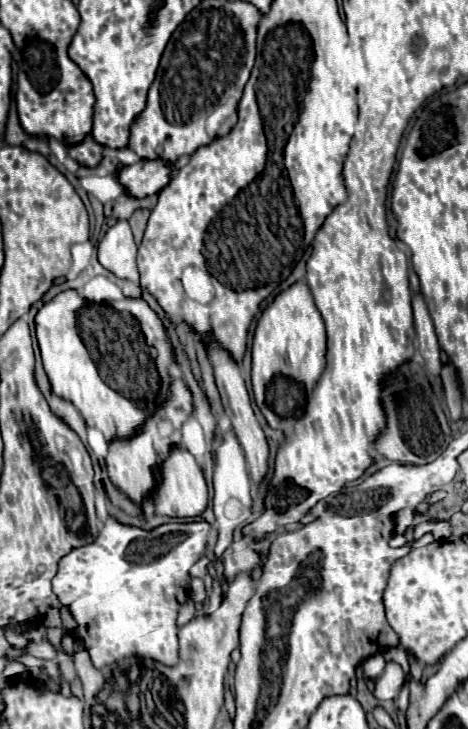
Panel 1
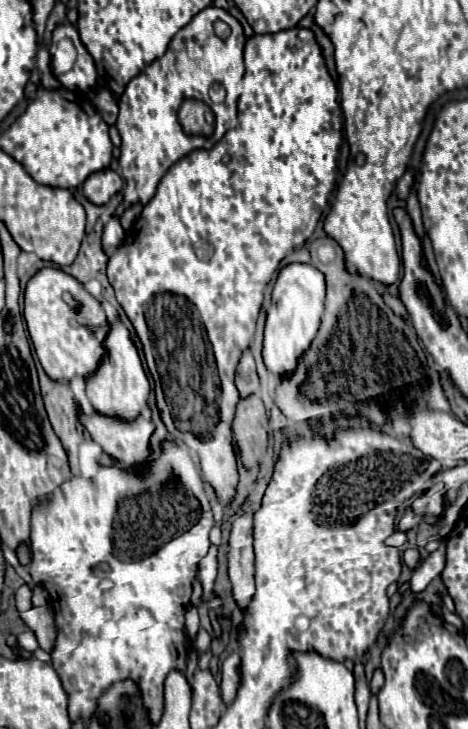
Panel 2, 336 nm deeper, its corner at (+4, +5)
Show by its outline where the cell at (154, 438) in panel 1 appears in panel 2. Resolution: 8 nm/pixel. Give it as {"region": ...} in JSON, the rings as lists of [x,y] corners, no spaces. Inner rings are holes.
{"region":[[[109,323],[109,335],[105,337],[105,359],[101,359],[101,367],[85,379],[87,385],[87,397],[97,413],[103,415],[115,415],[121,419],[135,419],[143,407],[147,407],[147,397],[149,397],[149,381],[143,371],[139,353],[129,337],[129,329],[121,323]]]}

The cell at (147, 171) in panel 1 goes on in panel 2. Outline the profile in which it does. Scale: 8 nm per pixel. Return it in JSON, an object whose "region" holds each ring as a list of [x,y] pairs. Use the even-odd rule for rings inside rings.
{"region":[[[103,169],[97,171],[93,175],[89,175],[89,179],[85,179],[83,183],[83,195],[97,205],[105,205],[115,193],[119,193],[123,187],[123,179],[111,171],[111,169]]]}

